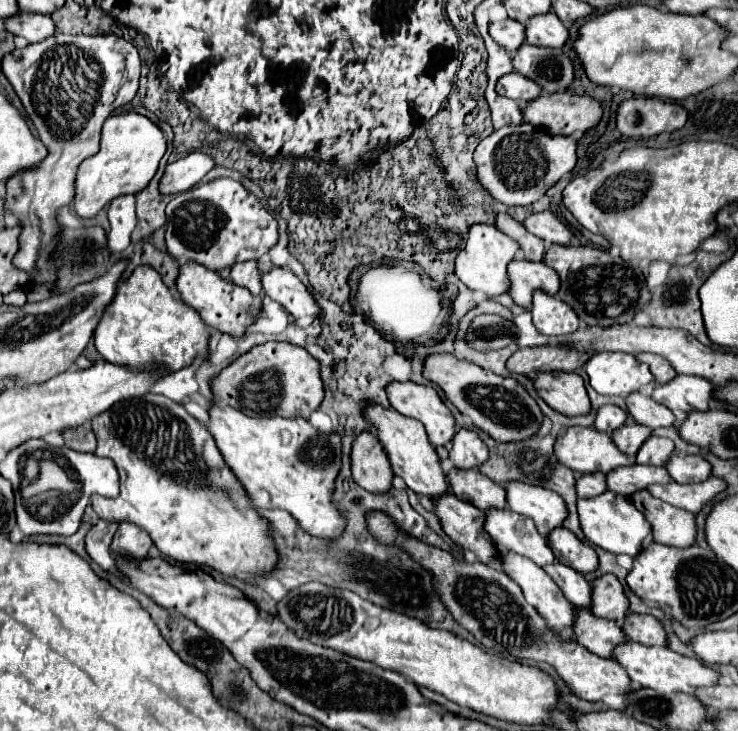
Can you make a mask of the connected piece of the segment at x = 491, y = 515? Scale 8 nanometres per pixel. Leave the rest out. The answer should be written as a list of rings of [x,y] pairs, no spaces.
[[[488,508],[484,510],[484,516],[484,530],[498,548],[526,556],[538,566],[554,562],[554,554],[546,538],[538,534],[530,518],[520,516],[508,508]]]

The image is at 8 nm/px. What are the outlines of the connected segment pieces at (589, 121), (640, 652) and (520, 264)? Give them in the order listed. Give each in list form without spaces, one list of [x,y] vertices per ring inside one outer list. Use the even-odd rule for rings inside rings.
[[[554,92],[550,96],[540,94],[538,100],[530,100],[522,108],[522,120],[526,124],[562,136],[586,132],[598,124],[600,116],[602,108],[594,98],[568,92]]]
[[[624,640],[622,644],[614,646],[612,660],[622,664],[622,668],[628,670],[628,676],[630,676],[634,686],[638,684],[644,688],[652,688],[664,696],[674,694],[674,692],[694,692],[700,686],[712,686],[720,680],[718,672],[714,672],[702,660],[676,654],[668,646],[654,648],[654,646],[646,646],[646,644],[634,644],[632,640]]]
[[[516,258],[510,262],[508,276],[510,276],[508,294],[522,308],[530,308],[532,292],[536,288],[540,288],[548,294],[556,294],[560,288],[558,274],[554,270],[550,270],[544,262],[528,262],[528,260]]]

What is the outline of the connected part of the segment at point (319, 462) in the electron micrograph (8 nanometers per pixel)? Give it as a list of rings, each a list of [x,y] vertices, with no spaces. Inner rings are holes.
[[[212,402],[208,408],[208,422],[206,428],[214,436],[214,442],[226,460],[226,464],[232,468],[234,476],[238,476],[238,482],[242,488],[246,488],[246,494],[250,496],[252,504],[258,508],[284,508],[290,512],[298,524],[314,534],[324,538],[336,538],[344,530],[344,518],[342,514],[330,504],[332,490],[334,490],[334,478],[340,468],[340,436],[338,434],[320,434],[316,428],[312,428],[304,418],[250,418],[242,414],[240,410],[234,410],[230,406],[220,406]]]

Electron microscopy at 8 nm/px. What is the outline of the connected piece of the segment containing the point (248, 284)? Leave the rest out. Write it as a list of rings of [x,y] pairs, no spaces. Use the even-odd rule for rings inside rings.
[[[256,260],[234,264],[230,268],[230,282],[238,284],[242,288],[248,288],[252,292],[252,296],[260,296],[262,286],[260,286],[260,272],[256,268]]]

